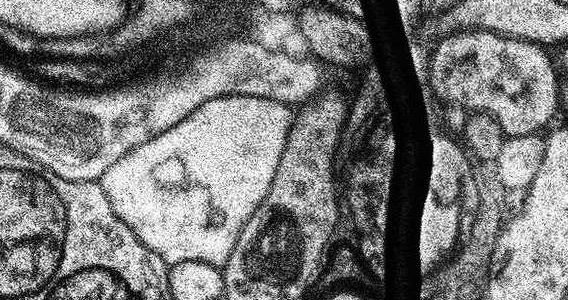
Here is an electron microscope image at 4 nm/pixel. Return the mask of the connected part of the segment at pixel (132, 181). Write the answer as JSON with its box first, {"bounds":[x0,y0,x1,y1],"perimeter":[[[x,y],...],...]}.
{"bounds":[98,95,252,268],"perimeter":[[[240,95],[206,101],[173,128],[130,149],[108,167],[98,180],[116,216],[135,233],[138,241],[142,241],[142,245],[146,245],[157,260],[165,259],[165,264],[202,261],[223,268],[224,262],[230,257],[230,249],[234,249],[240,227],[250,217],[252,210],[236,203],[234,191],[234,183],[238,187],[238,169],[242,165],[242,157],[234,147],[234,105],[240,103]]]}

